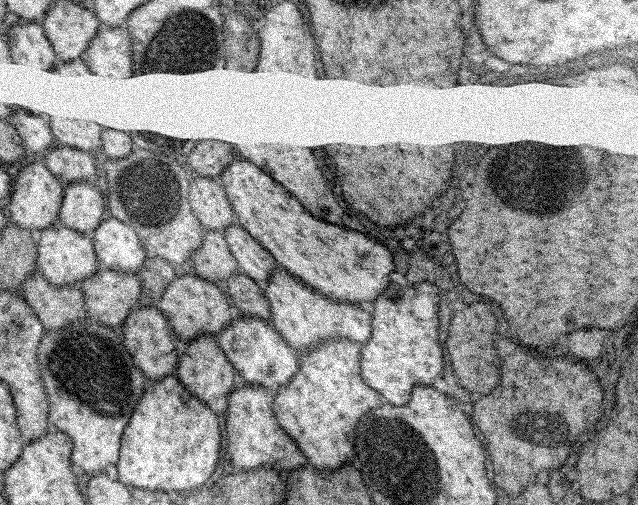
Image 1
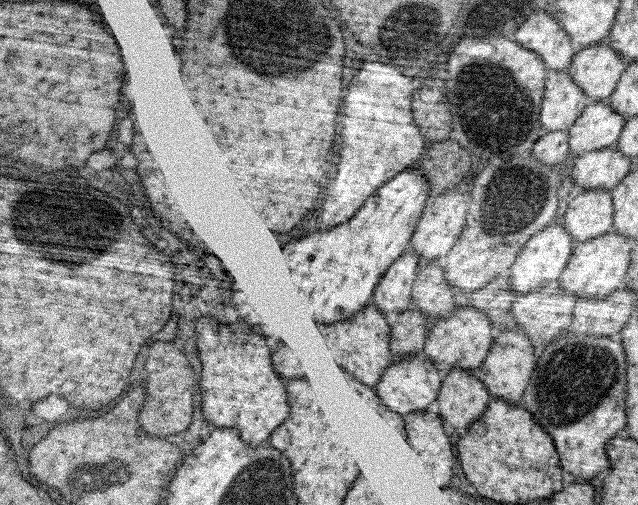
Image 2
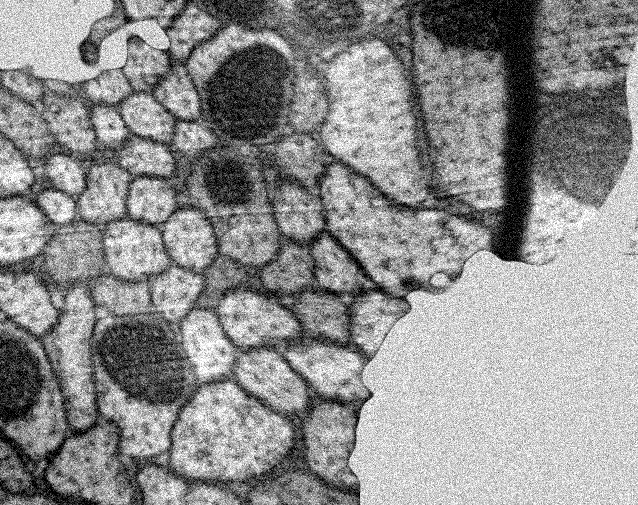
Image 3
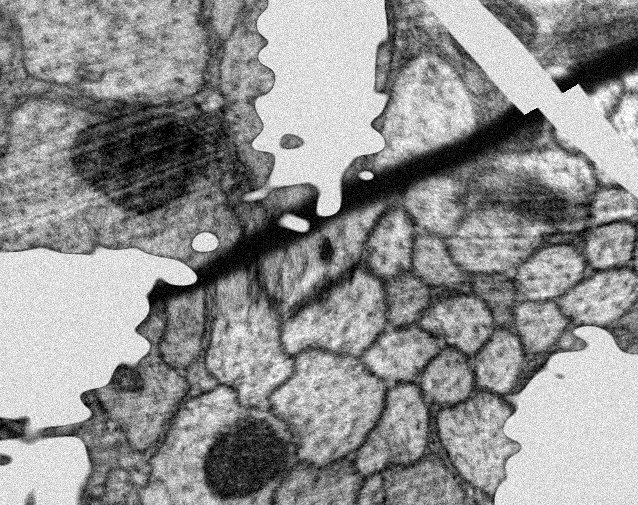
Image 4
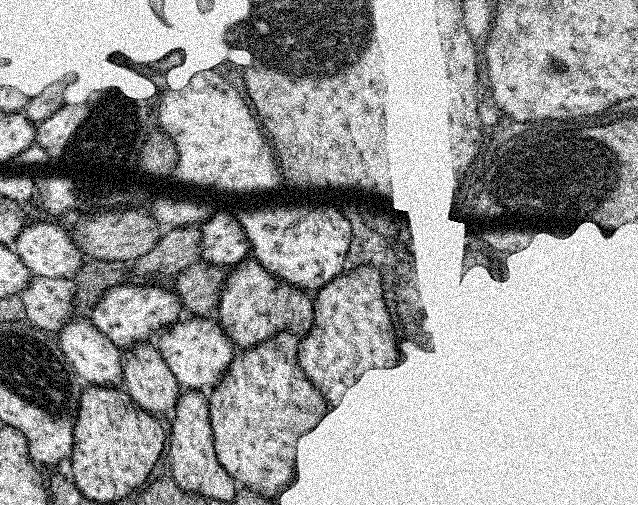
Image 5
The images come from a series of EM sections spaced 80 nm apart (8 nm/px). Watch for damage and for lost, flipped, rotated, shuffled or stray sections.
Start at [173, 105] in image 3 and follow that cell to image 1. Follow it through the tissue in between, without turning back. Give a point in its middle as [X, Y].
[108, 57]

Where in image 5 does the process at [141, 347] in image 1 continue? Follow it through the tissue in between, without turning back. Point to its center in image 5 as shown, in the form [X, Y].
[94, 359]

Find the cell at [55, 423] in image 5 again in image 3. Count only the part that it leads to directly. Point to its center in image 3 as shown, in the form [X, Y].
[141, 372]

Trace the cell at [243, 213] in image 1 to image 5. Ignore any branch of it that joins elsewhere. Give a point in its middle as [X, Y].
[298, 233]

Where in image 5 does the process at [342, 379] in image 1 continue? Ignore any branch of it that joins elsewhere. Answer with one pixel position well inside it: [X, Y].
[262, 412]

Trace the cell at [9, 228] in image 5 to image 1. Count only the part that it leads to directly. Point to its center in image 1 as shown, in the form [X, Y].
[81, 207]

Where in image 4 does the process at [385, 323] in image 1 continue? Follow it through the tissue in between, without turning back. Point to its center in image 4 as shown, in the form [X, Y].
[243, 358]

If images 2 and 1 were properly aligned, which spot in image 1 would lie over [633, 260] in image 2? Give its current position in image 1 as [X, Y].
[33, 265]

